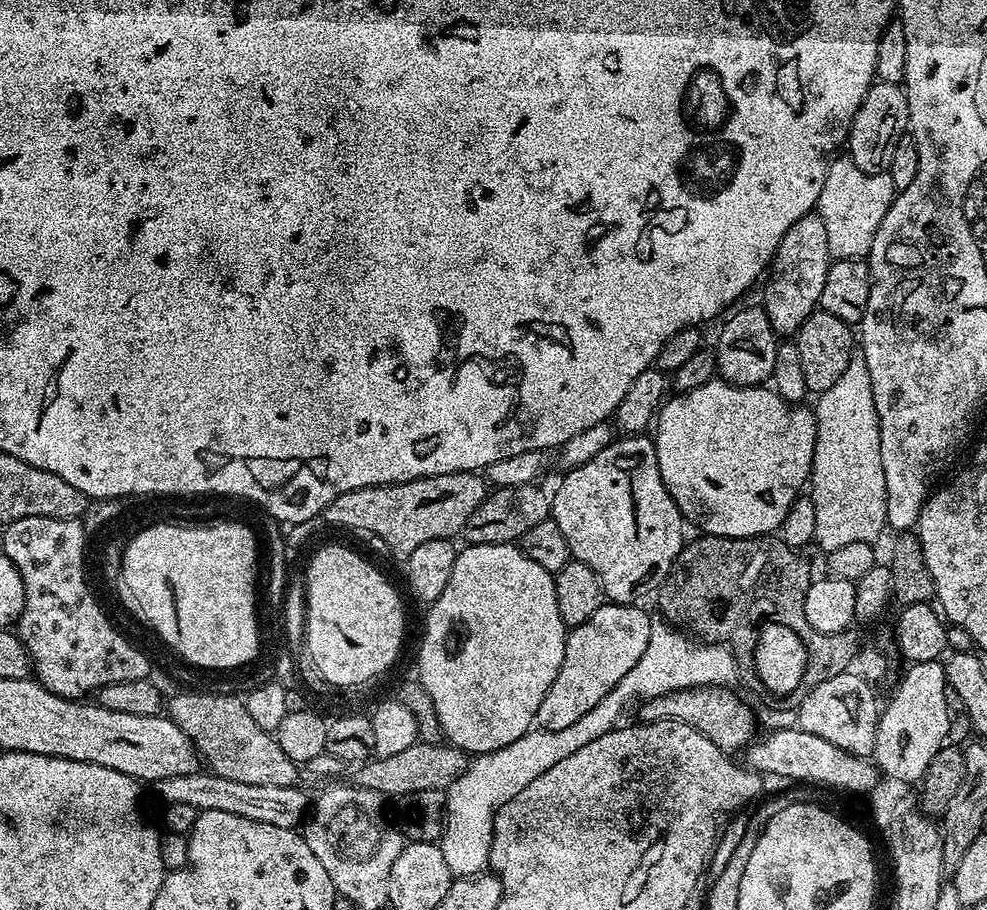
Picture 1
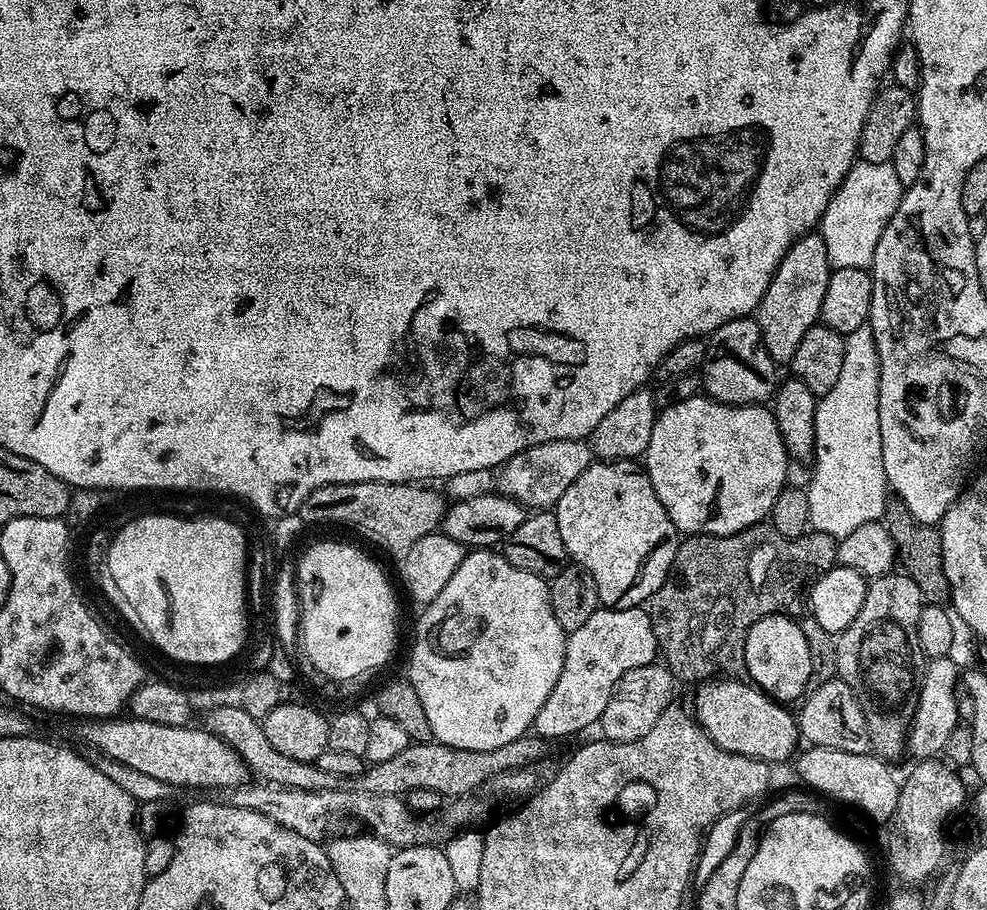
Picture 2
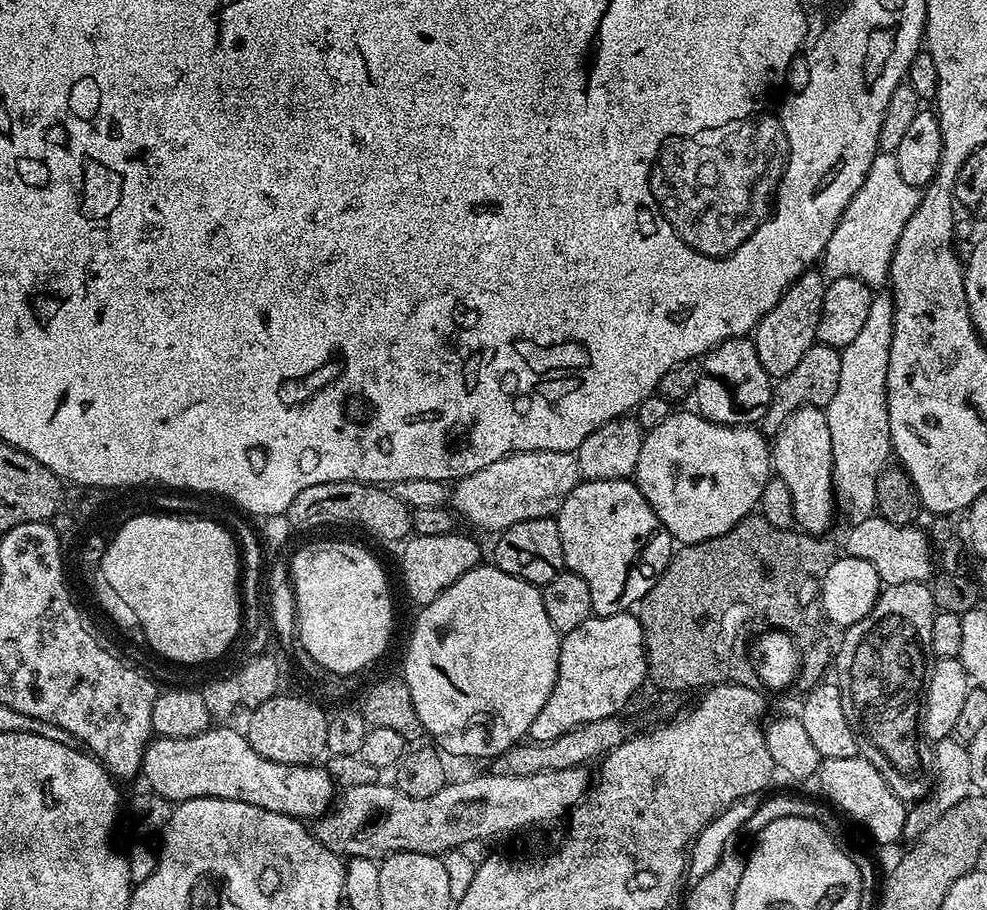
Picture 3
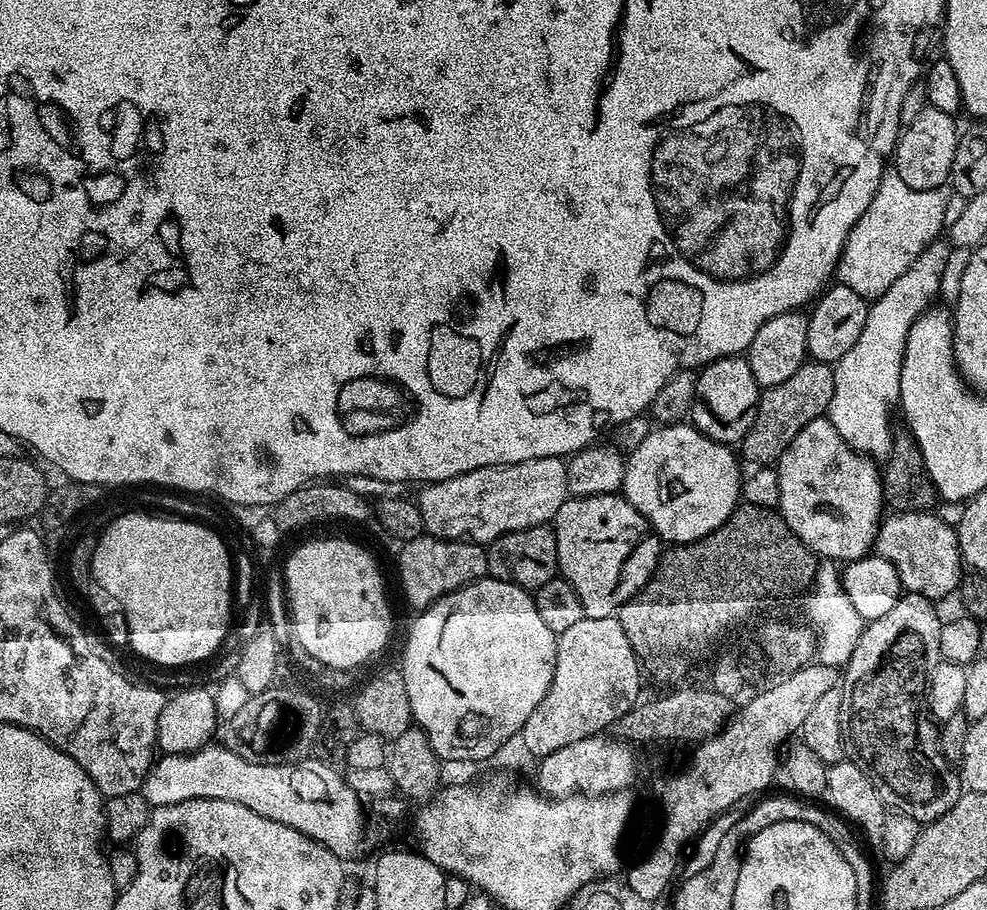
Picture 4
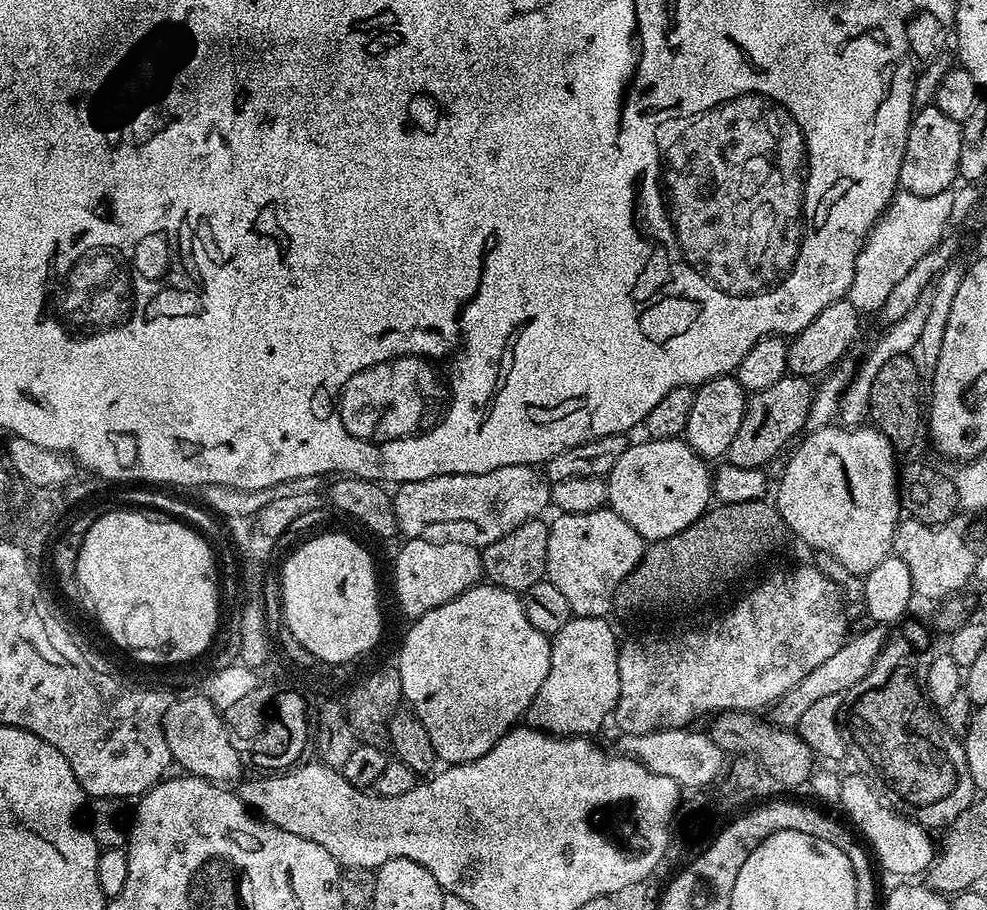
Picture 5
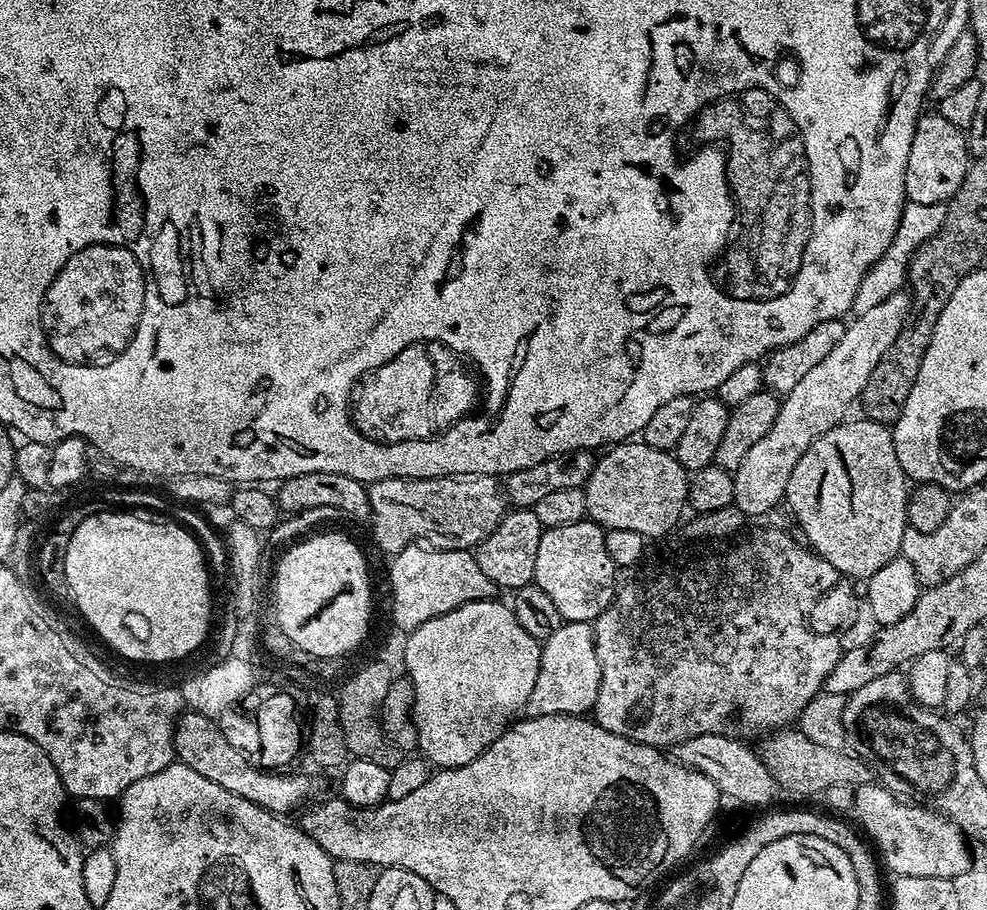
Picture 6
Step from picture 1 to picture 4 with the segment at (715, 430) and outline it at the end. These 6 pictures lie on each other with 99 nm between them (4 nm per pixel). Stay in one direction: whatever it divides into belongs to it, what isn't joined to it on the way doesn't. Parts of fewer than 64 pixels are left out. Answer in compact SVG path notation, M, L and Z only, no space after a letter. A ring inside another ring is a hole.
M690 422L656 426L642 446L627 453L622 495L646 518L661 541L669 545L689 544L718 530L741 503L739 463L737 453L729 445L706 438Z

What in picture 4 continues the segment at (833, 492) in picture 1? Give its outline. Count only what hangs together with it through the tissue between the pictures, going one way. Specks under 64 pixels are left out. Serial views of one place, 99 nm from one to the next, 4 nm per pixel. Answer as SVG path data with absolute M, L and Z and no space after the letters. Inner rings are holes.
M947 239L933 240L884 294L869 303L862 334L858 334L854 346L850 346L850 350L846 350L834 365L834 398L830 398L826 415L834 430L838 430L840 437L856 452L884 458L892 448L894 428L888 425L888 411L900 399L906 338L910 334L910 326L914 326L916 319L939 294L940 283L952 255L954 249Z

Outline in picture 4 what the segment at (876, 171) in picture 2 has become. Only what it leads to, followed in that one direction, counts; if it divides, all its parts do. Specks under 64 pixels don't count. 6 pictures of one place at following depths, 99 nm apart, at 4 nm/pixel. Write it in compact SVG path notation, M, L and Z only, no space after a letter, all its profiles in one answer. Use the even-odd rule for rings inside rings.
M886 170L870 205L847 236L837 264L837 281L869 302L876 300L906 272L918 254L941 235L953 196L949 185L934 190L914 190L902 182L896 171Z

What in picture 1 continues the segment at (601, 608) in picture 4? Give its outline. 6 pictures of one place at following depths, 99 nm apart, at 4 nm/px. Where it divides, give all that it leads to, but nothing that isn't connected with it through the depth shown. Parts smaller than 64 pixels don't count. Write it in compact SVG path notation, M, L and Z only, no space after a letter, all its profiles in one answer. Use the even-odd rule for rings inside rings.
M628 434L613 439L612 444L594 454L590 462L569 468L563 474L564 481L550 496L550 518L558 530L562 530L573 560L581 560L590 566L590 570L594 570L594 574L598 574L604 595L613 604L635 605L647 592L655 593L684 548L686 521L660 477L653 437L648 434Z

